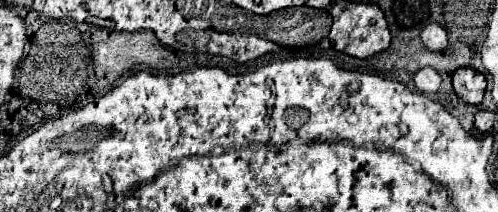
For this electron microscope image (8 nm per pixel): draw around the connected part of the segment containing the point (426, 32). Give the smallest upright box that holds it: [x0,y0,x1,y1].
[421,23,447,51]

